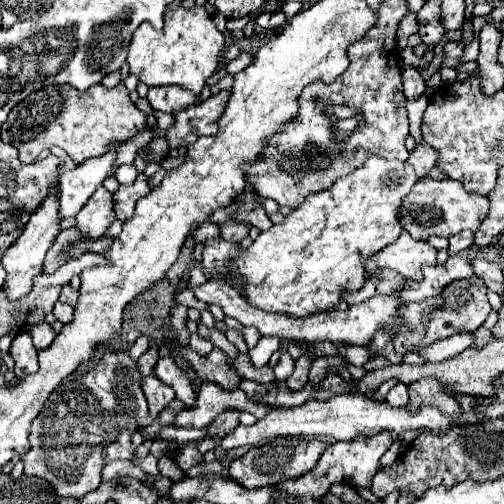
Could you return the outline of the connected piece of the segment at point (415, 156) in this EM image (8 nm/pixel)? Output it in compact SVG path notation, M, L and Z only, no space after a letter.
M425 140L421 144L415 146L415 150L411 150L409 162L413 164L417 176L427 176L427 172L435 166L437 162L437 152L433 150L433 146L427 146Z

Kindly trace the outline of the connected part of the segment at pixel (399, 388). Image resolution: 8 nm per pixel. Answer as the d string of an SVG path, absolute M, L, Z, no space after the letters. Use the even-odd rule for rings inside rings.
M397 384L397 386L393 386L391 388L391 392L387 394L387 404L389 406L397 406L397 408L403 408L405 404L407 404L407 400L409 400L409 396L407 396L407 386L405 384Z

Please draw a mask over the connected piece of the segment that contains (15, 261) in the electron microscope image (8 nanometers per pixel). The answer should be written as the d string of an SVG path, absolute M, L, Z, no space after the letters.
M55 186L49 196L41 202L41 206L31 214L31 220L27 222L23 234L17 238L17 242L3 254L1 264L7 270L7 280L5 280L5 292L9 300L19 300L27 296L33 288L33 280L43 274L43 262L47 250L53 246L57 234L61 232L61 214L59 214L59 186Z

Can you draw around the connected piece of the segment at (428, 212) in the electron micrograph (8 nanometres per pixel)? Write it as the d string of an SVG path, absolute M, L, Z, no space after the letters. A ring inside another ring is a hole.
M425 178L413 188L413 192L401 204L401 222L415 240L427 240L429 236L449 238L465 228L477 230L489 214L489 198L467 192L459 180L433 180Z

